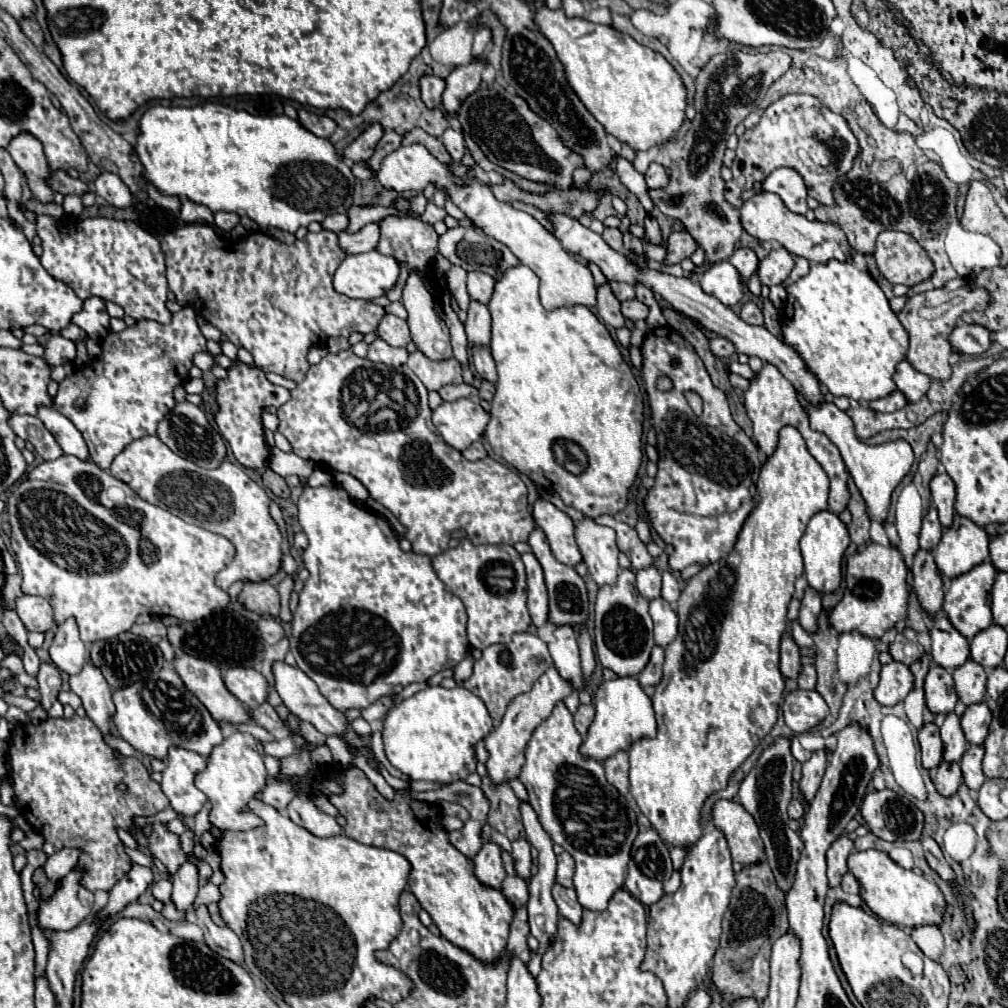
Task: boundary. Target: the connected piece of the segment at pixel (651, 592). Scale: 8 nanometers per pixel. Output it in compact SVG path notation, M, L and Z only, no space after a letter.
M652 565L650 569L642 569L636 573L636 587L638 587L638 593L646 599L646 601L652 601L652 599L658 599L660 597L660 573L658 569Z

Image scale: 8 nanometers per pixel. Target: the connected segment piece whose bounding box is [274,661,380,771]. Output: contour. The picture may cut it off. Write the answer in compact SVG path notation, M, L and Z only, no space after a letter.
M280 661L280 663L274 663L274 677L276 677L276 691L278 691L278 695L282 697L284 705L286 705L294 715L298 715L302 721L314 725L314 727L316 727L322 735L326 735L326 737L330 737L330 735L340 735L340 737L346 741L346 747L348 747L350 753L360 753L360 755L364 755L366 761L368 761L368 765L370 765L372 769L380 771L380 763L376 761L376 757L374 757L374 755L370 753L370 749L368 749L368 747L370 747L370 737L358 735L358 733L350 727L346 715L344 715L342 711L334 709L334 707L326 701L326 697L318 691L318 687L314 687L314 681L312 681L306 673L298 671L298 667L290 667L290 665L286 665L284 661Z

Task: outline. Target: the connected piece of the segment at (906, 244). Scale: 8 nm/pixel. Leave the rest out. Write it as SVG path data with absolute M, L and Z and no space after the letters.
M882 231L876 241L874 259L880 273L892 283L916 285L934 273L934 265L926 259L926 251L902 231Z

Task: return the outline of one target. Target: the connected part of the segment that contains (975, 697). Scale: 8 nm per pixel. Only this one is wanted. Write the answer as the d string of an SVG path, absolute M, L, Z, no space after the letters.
M968 659L962 667L956 667L952 671L952 677L954 677L958 699L966 707L984 701L984 697L986 697L986 671L984 671L984 667L978 667L978 663Z

